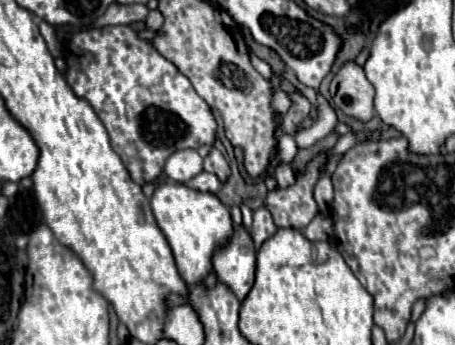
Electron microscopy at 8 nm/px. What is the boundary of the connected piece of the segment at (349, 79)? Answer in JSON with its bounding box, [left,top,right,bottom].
[330,62,374,122]

